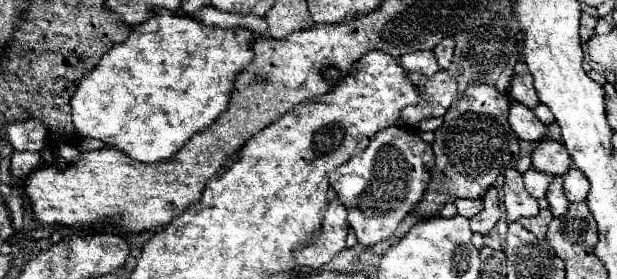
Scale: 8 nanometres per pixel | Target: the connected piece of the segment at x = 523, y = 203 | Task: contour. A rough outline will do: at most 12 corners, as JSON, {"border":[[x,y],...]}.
{"border":[[505,170],[503,198],[509,220],[537,216],[523,174]]}

